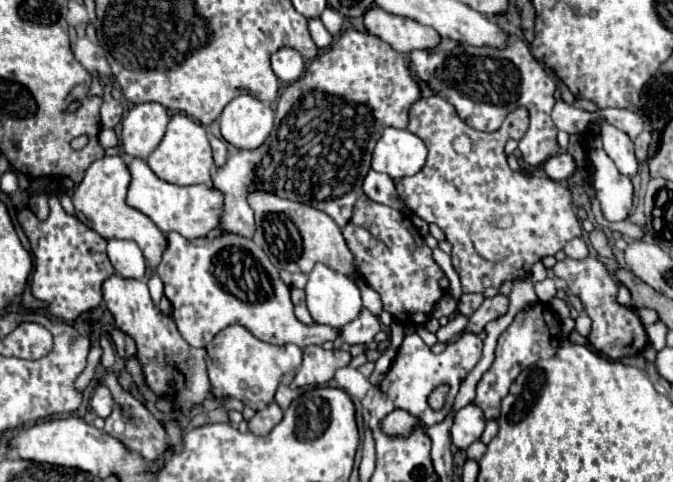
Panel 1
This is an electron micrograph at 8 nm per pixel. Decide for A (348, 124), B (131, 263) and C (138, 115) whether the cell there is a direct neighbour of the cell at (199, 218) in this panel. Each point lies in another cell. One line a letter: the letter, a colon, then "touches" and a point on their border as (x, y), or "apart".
A: touches (223, 203)
B: apart
C: touches (139, 158)

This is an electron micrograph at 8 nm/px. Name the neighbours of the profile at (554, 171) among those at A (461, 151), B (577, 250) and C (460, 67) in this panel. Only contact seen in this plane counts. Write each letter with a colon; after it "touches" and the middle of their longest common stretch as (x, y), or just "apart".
A: touches (553, 179)
B: apart
C: touches (549, 157)

